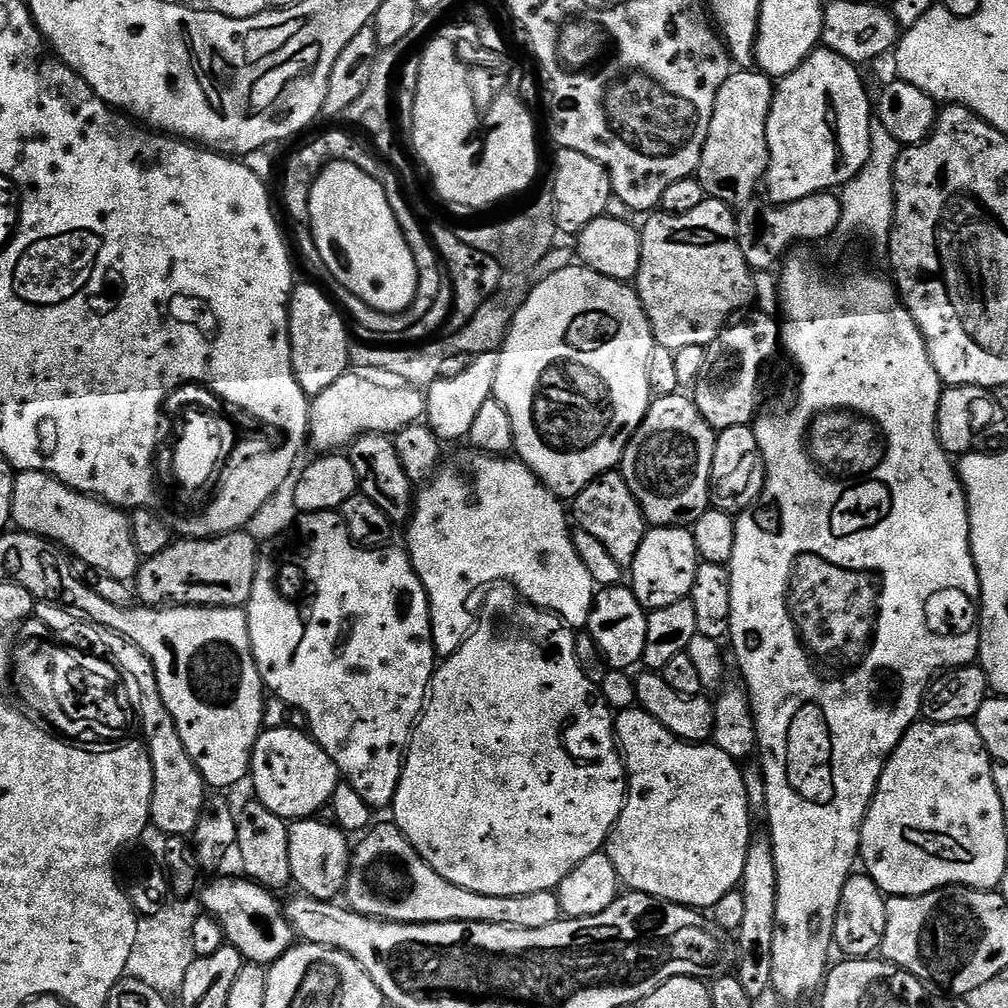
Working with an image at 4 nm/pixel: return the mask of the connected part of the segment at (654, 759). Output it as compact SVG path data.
M639 706L619 709L615 713L614 723L616 725L616 743L623 755L628 778L628 799L624 802L619 822L614 825L612 832L608 835L606 851L610 862L614 862L614 870L620 875L621 885L634 892L650 894L659 900L669 900L675 904L680 904L684 908L711 910L720 899L726 898L726 894L739 889L740 879L744 877L746 870L748 847L752 845L754 835L752 820L754 820L754 816L748 810L741 765L730 754L726 754L726 750L716 747L715 743L691 744L688 740L679 740L674 734L670 734L670 730L666 730L666 726L662 726L662 722L658 722L650 714L646 714Z

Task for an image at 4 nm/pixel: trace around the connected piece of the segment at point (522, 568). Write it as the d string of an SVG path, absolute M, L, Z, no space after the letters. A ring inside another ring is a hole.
M467 450L460 452L452 461L445 463L440 471L419 489L418 495L414 500L414 507L410 517L408 528L408 544L406 551L412 558L412 565L422 582L422 586L428 595L428 605L432 615L432 645L436 647L436 655L440 658L453 656L460 647L466 642L466 638L474 625L477 623L478 616L472 613L472 595L476 588L483 589L485 586L496 586L499 584L509 584L529 604L537 608L543 608L545 611L553 612L560 617L570 628L574 630L585 629L588 625L589 615L592 613L592 605L595 602L596 585L593 582L593 576L586 569L586 564L582 562L577 548L573 546L572 530L568 528L570 516L564 513L561 497L555 496L544 483L532 473L531 468L519 458L509 458L508 456L494 456L487 452L479 450Z

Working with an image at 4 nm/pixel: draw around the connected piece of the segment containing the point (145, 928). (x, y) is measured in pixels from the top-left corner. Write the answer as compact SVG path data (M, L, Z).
M199 897L174 898L157 911L139 919L137 937L126 962L125 976L153 987L163 996L177 997L186 978L186 972L197 958L194 950L194 925L204 914Z

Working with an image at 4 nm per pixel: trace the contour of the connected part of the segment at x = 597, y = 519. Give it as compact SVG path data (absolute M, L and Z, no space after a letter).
M616 470L604 472L597 480L590 482L586 486L586 490L578 493L574 498L574 504L576 504L574 520L578 527L586 530L586 534L594 534L594 538L598 538L598 542L602 542L602 546L606 546L607 552L614 557L614 562L618 562L626 570L631 569L634 558L638 554L638 546L642 546L646 521L634 494L630 490L630 486L626 482L626 478Z

